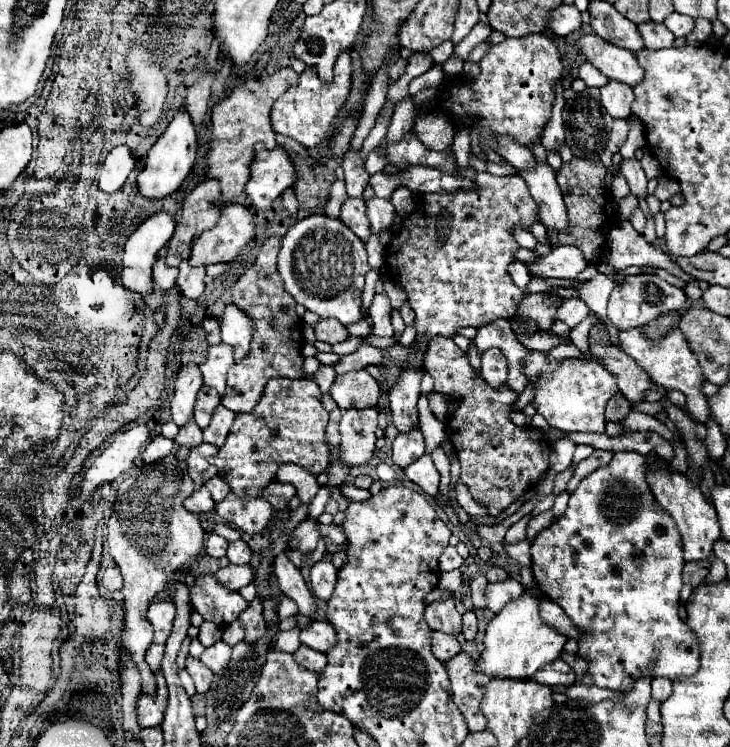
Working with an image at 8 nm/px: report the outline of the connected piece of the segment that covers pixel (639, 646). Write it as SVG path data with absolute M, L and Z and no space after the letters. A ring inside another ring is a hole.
M615 452L613 460L607 466L597 468L595 472L591 472L587 478L583 478L579 482L577 490L569 498L569 508L565 510L565 514L559 516L557 520L553 520L553 524L547 526L545 530L541 530L537 534L537 538L531 542L531 570L533 570L533 576L537 580L541 594L545 594L549 600L559 604L563 608L563 612L571 618L575 628L581 632L581 636L577 640L577 644L579 644L577 656L581 656L589 664L587 676L591 676L593 682L601 688L613 688L613 690L621 690L621 692L631 692L631 686L639 678L643 678L643 674L651 674L651 678L667 676L667 678L675 680L681 676L691 676L691 674L695 674L695 670L699 670L699 646L695 646L695 636L691 634L691 628L687 626L687 622L679 618L679 594L683 588L681 570L685 564L683 550L681 550L681 538L679 538L673 518L655 502L651 488L645 480L647 472L653 466L655 464L651 464L649 456L645 456L645 454Z

